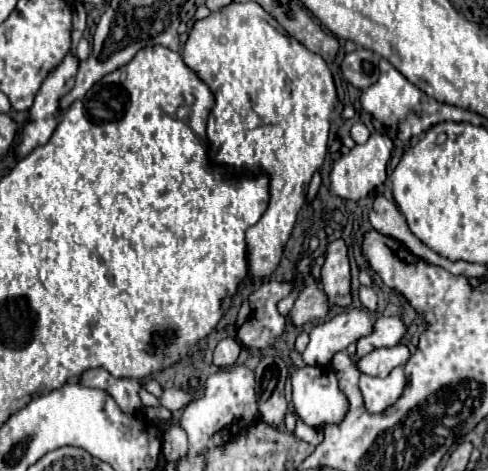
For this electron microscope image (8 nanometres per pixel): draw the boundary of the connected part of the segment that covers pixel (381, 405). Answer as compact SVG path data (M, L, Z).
M395 367L387 377L371 377L361 375L359 389L365 399L365 407L369 413L381 413L389 405L393 405L407 385L403 367Z

